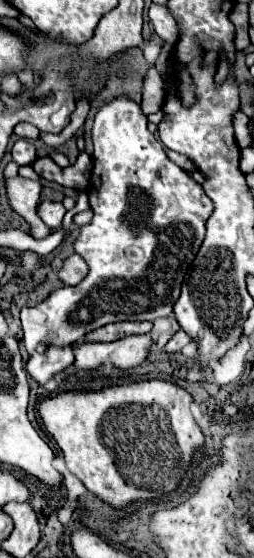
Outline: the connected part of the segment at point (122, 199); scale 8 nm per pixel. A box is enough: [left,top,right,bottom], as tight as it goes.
[21,95,213,353]

